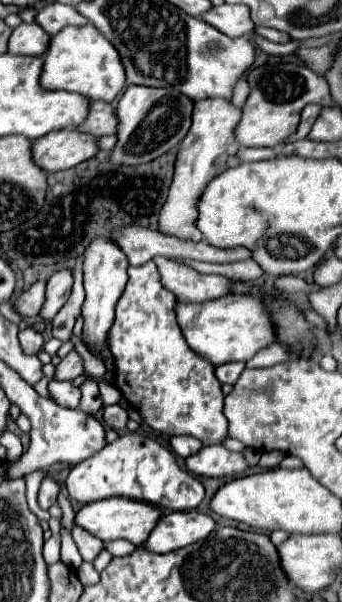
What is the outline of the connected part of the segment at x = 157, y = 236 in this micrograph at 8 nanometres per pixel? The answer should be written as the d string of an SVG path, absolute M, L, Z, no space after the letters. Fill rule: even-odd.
M127 225L119 231L121 235L115 237L115 241L121 245L121 249L125 251L127 255L129 265L137 267L137 265L143 265L147 263L149 259L161 255L161 257L167 257L167 259L197 259L197 261L209 261L209 263L233 263L237 261L245 261L249 259L249 249L247 247L233 247L229 251L225 249L217 249L205 241L187 241L187 239L179 239L179 237L173 237L173 235L165 235L161 231L153 231L153 229L145 229L145 227L139 227L139 225Z

